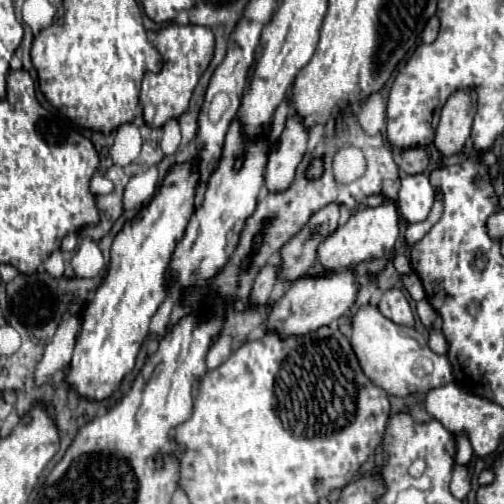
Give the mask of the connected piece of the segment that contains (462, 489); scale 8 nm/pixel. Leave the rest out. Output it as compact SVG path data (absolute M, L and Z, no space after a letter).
M455 464L453 478L451 478L451 494L459 500L463 500L471 490L471 470L469 466Z

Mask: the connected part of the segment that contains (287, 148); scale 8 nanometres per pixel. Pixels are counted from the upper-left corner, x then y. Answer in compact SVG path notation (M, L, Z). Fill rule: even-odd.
M291 114L287 118L279 142L269 154L267 172L265 172L265 184L269 190L279 192L289 188L295 176L295 168L307 150L307 138L309 132L303 124L303 118L299 114Z

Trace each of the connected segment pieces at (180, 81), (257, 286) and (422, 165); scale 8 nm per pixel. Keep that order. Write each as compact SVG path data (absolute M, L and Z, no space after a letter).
M169 24L169 26L165 26L157 32L157 38L155 38L153 46L159 50L159 54L163 58L163 68L158 74L145 74L141 83L139 100L140 104L143 105L145 122L153 128L159 128L167 120L179 118L181 114L187 112L191 94L193 94L201 74L205 72L205 68L211 62L211 54L213 54L213 48L215 48L215 38L213 38L211 30L205 28L205 26Z
M267 264L255 278L255 284L253 284L253 290L251 290L251 302L257 304L257 306L265 306L271 292L273 292L273 286L277 282L277 272L279 272L279 266L273 266L273 264Z
M409 148L403 152L403 160L399 170L405 174L421 174L429 164L429 156L423 148Z

